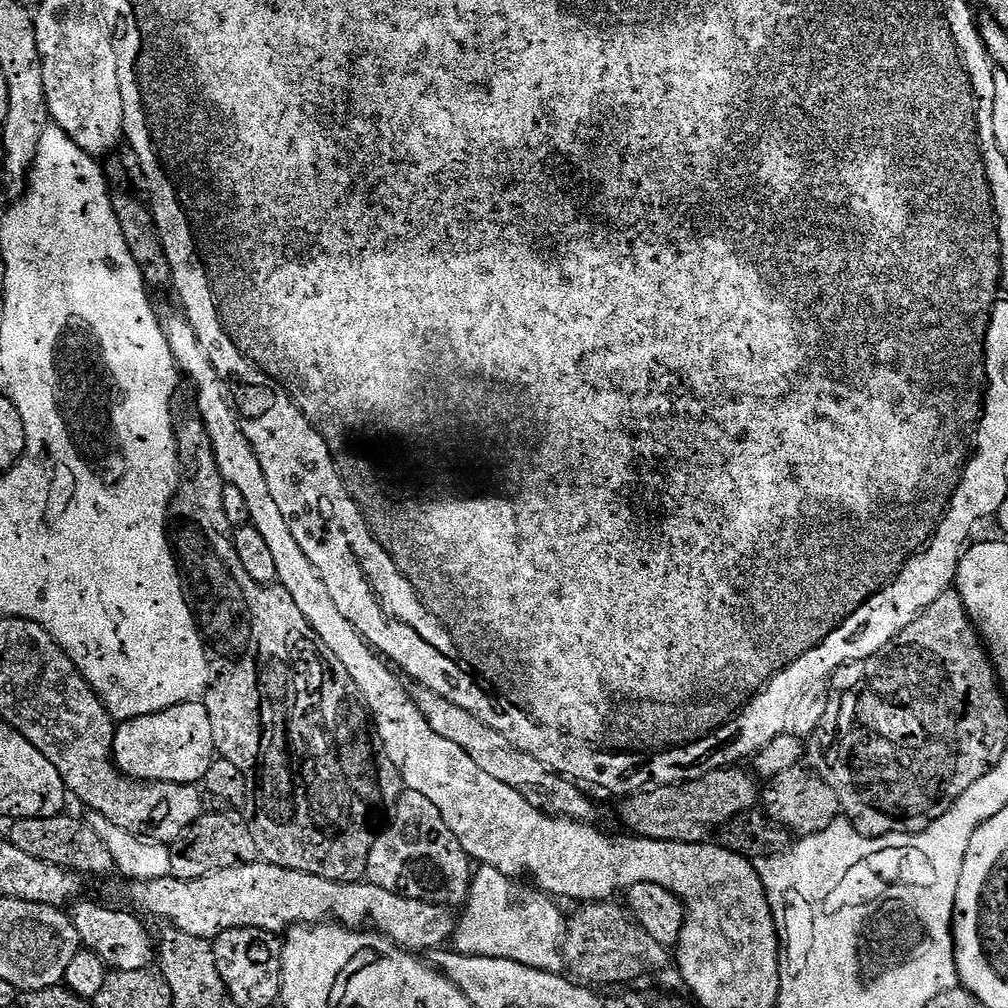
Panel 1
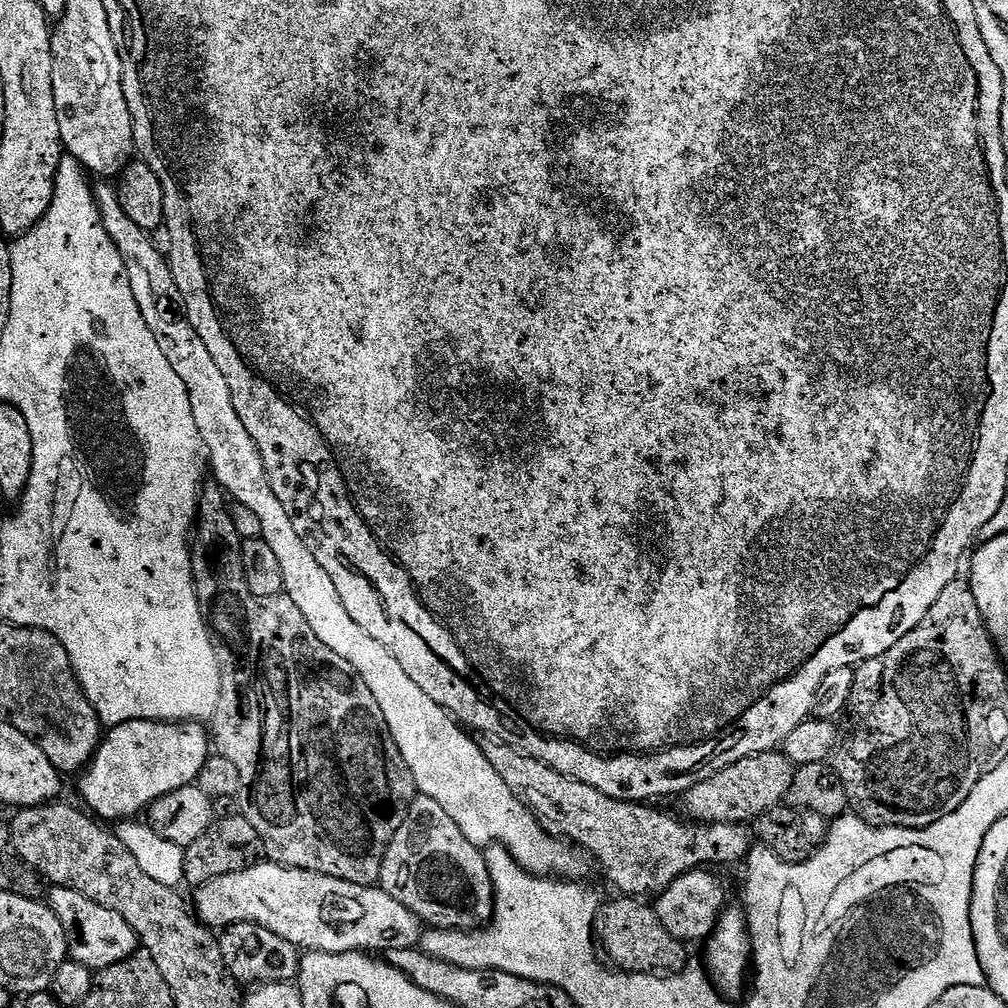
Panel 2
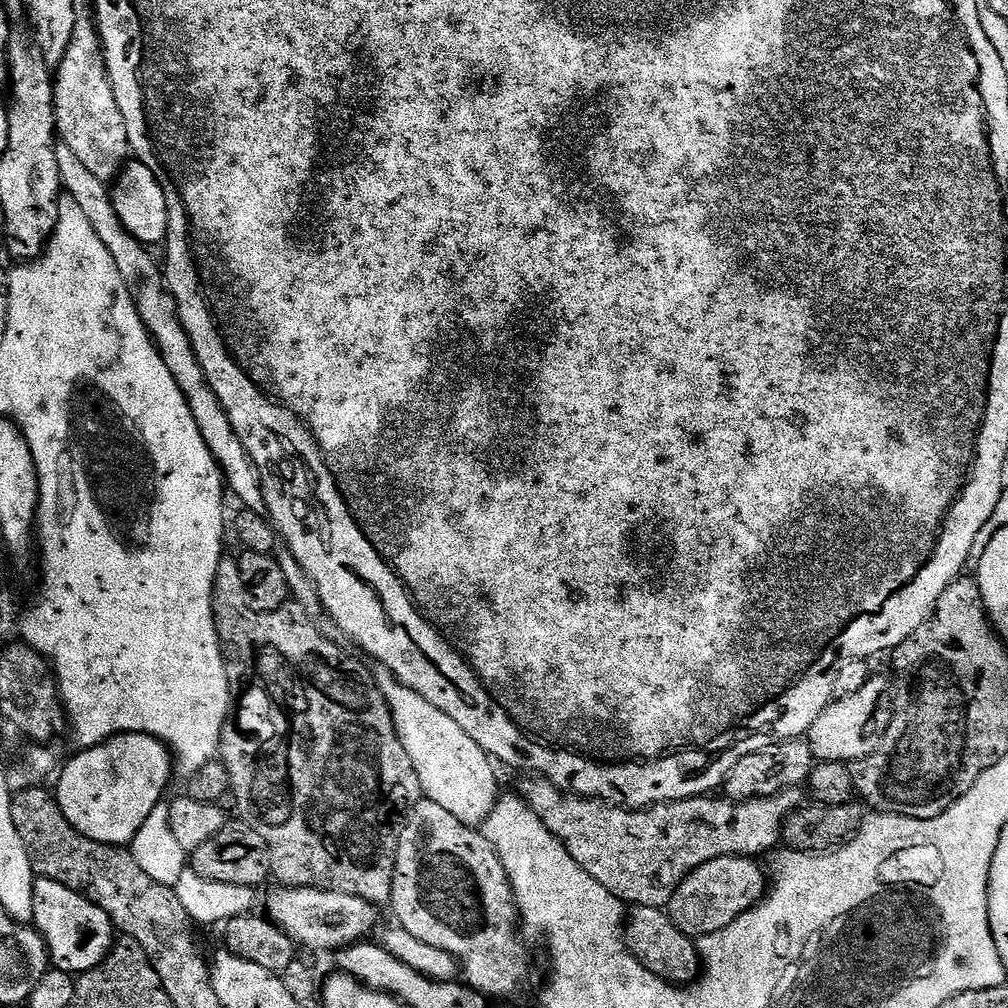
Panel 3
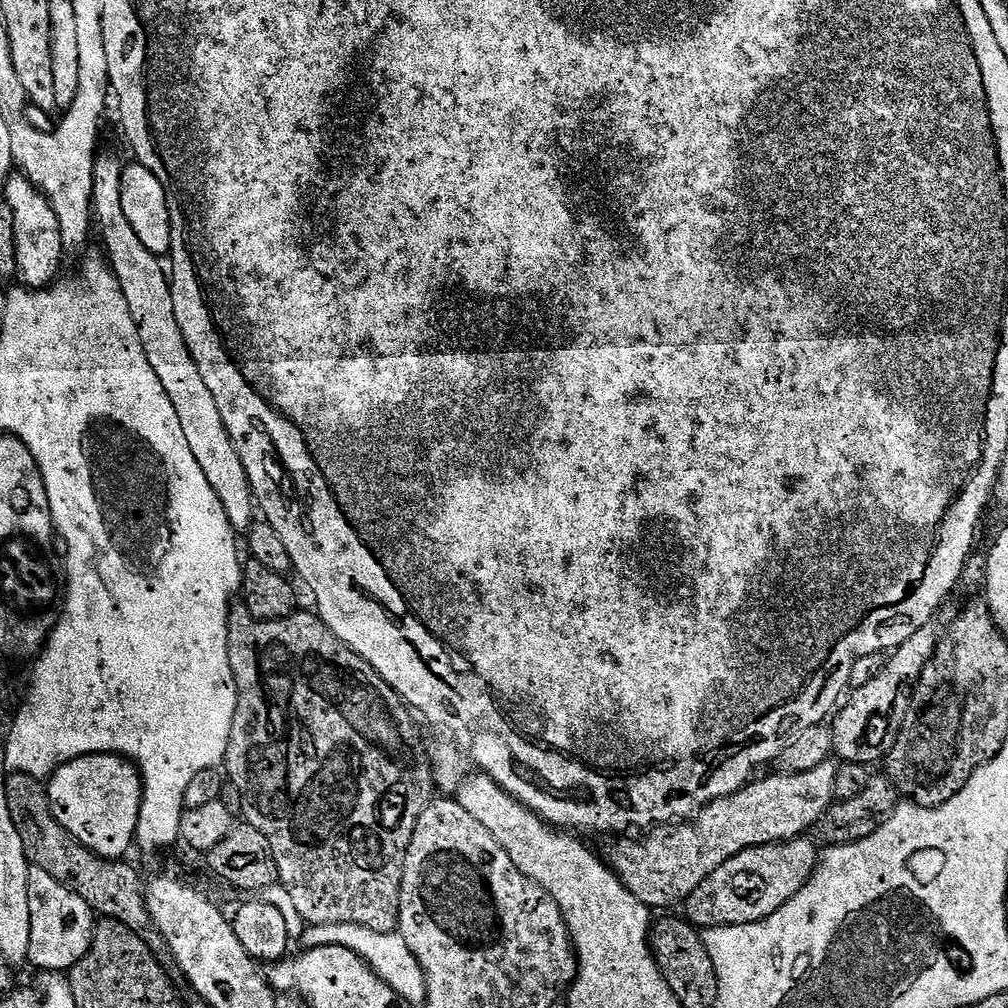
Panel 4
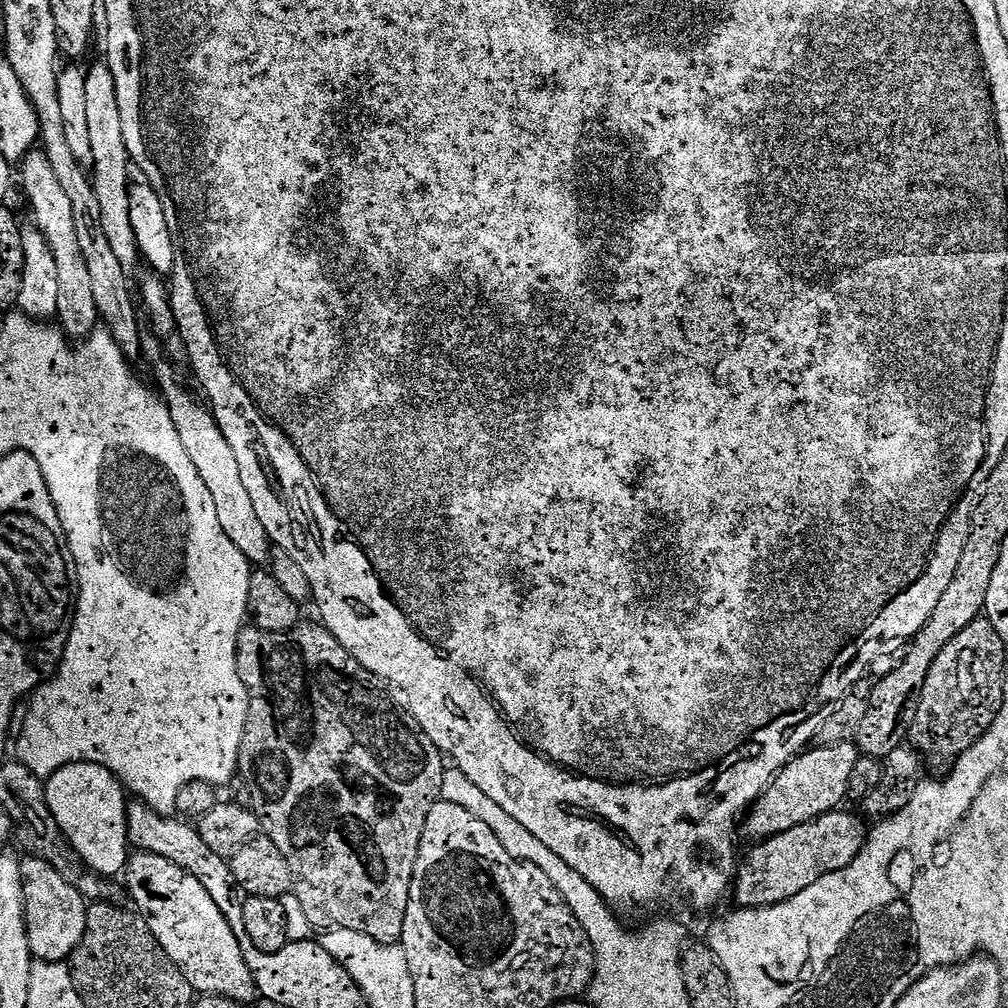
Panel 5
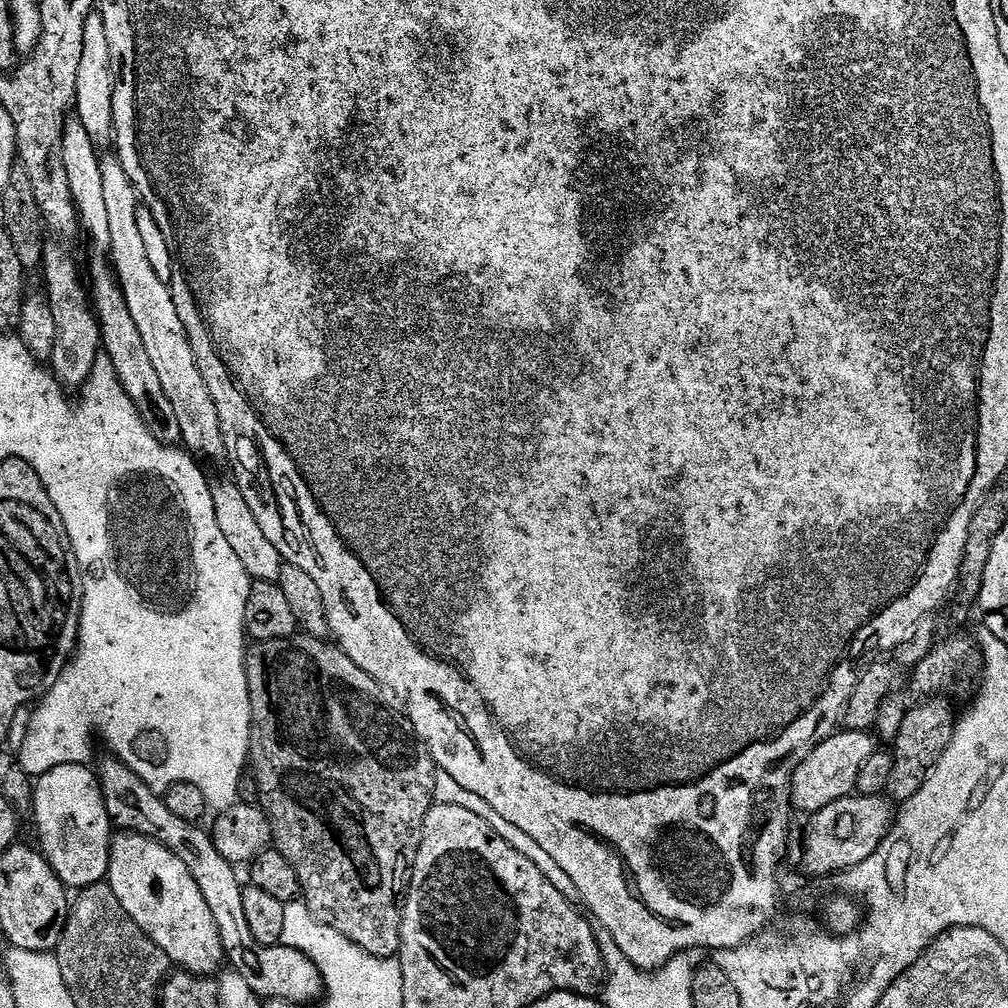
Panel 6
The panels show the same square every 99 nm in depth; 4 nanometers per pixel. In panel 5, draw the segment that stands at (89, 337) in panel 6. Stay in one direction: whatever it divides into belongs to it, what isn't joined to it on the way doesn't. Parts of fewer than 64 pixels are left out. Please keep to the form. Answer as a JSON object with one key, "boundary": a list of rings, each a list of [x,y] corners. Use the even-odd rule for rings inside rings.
{"boundary":[[[43,150],[27,152],[24,159],[19,161],[18,184],[24,187],[24,192],[28,195],[28,204],[32,207],[32,216],[36,219],[33,220],[35,227],[39,228],[40,233],[46,238],[46,242],[54,254],[54,266],[58,266],[58,310],[55,319],[58,321],[65,337],[83,338],[88,336],[98,324],[94,294],[90,287],[90,270],[86,270],[86,258],[82,258],[82,246],[78,246],[78,233],[76,233],[74,227],[74,212],[70,210],[70,200],[66,198],[66,192],[62,190],[62,185],[58,183],[58,177],[54,175],[54,170]]]}

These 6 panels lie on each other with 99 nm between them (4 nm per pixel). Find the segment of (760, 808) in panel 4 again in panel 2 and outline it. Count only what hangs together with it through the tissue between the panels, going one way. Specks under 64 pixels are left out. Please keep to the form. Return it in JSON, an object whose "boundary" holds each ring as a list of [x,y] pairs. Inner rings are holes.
{"boundary":[[[484,738],[479,741],[480,749],[484,752],[486,762],[490,762],[490,766],[494,766],[495,772],[502,777],[502,782],[506,782],[506,786],[510,786],[510,790],[519,800],[527,806],[531,812],[536,815],[541,826],[551,834],[551,836],[559,836],[564,842],[575,846],[581,851],[586,850],[594,859],[600,863],[600,868],[604,871],[604,876],[617,888],[617,893],[623,894],[628,898],[648,898],[653,894],[659,894],[665,888],[670,886],[670,882],[677,880],[682,874],[693,870],[703,869],[705,866],[716,866],[712,864],[736,864],[747,857],[748,852],[754,847],[754,836],[745,825],[742,824],[702,824],[687,818],[681,818],[679,815],[671,816],[668,812],[659,812],[658,809],[652,808],[656,806],[649,806],[644,802],[633,802],[630,800],[615,800],[606,794],[602,794],[602,790],[594,790],[594,786],[586,786],[586,782],[578,782],[573,776],[564,776],[558,770],[554,770],[550,766],[546,766],[540,760],[536,760],[533,756],[527,756],[525,752],[519,752],[517,748],[511,748],[508,744],[502,743],[501,740],[494,740],[491,738]]]}

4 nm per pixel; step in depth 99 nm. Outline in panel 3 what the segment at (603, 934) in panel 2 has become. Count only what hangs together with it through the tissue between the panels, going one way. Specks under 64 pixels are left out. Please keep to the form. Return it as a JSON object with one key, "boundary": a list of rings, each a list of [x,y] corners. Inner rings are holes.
{"boundary":[[[633,907],[627,913],[622,931],[628,953],[659,980],[667,980],[677,986],[684,986],[699,977],[702,965],[697,941],[682,930],[678,930],[678,926],[674,926],[674,922],[668,917],[664,908]]]}

